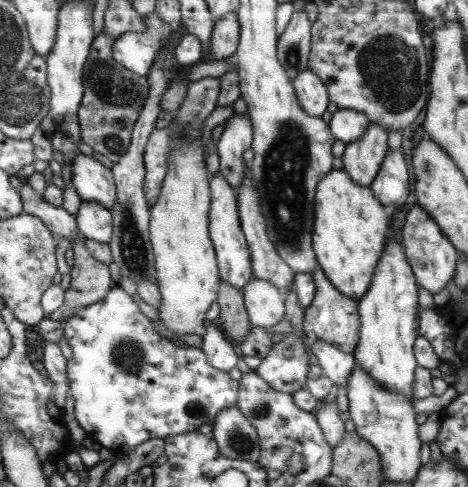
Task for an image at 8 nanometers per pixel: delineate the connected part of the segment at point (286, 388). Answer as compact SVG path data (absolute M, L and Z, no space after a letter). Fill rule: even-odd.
M285 334L284 340L273 345L268 356L254 371L276 391L294 394L305 388L313 356L304 341Z

